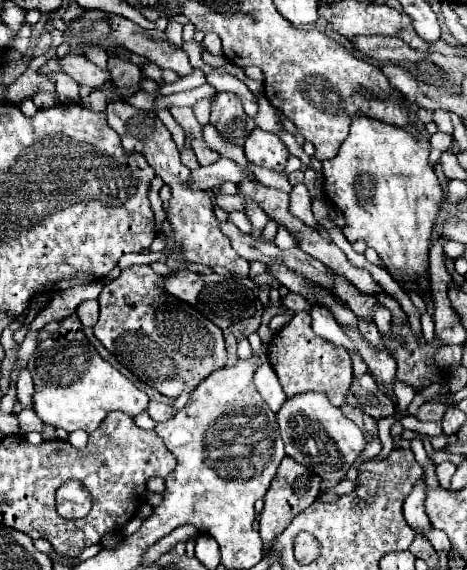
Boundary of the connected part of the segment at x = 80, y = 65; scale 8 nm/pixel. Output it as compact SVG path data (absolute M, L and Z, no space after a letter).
M68 53L60 57L58 65L66 75L70 75L80 85L100 87L110 79L108 71L102 71L100 67L96 67L92 61L88 61L84 55L78 55L78 53Z

